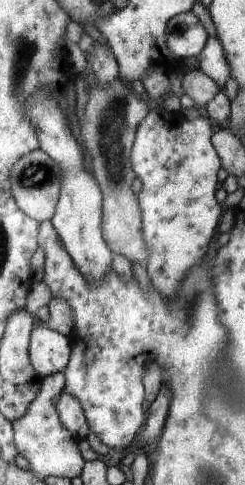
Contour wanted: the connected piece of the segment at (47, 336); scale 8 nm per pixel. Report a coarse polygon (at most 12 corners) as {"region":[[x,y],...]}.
{"region":[[43,324],[32,330],[29,358],[38,377],[64,371],[66,335]]}

